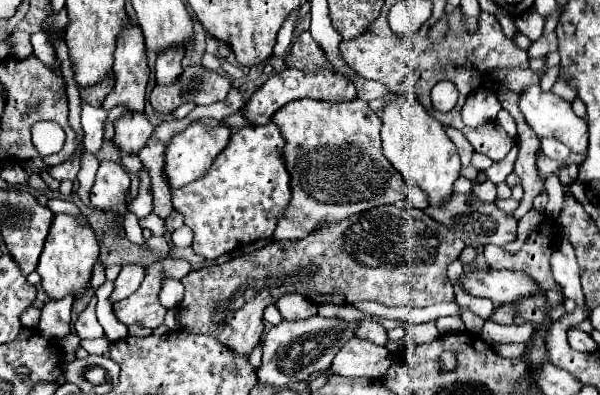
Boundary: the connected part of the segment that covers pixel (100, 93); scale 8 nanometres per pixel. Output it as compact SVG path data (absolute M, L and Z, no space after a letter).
M109 75L107 79L103 79L99 85L95 85L95 87L91 87L91 89L87 89L87 91L81 91L81 97L87 101L87 103L91 103L91 105L95 105L95 107L99 107L101 103L103 103L103 99L105 99L105 95L113 89L113 75Z

